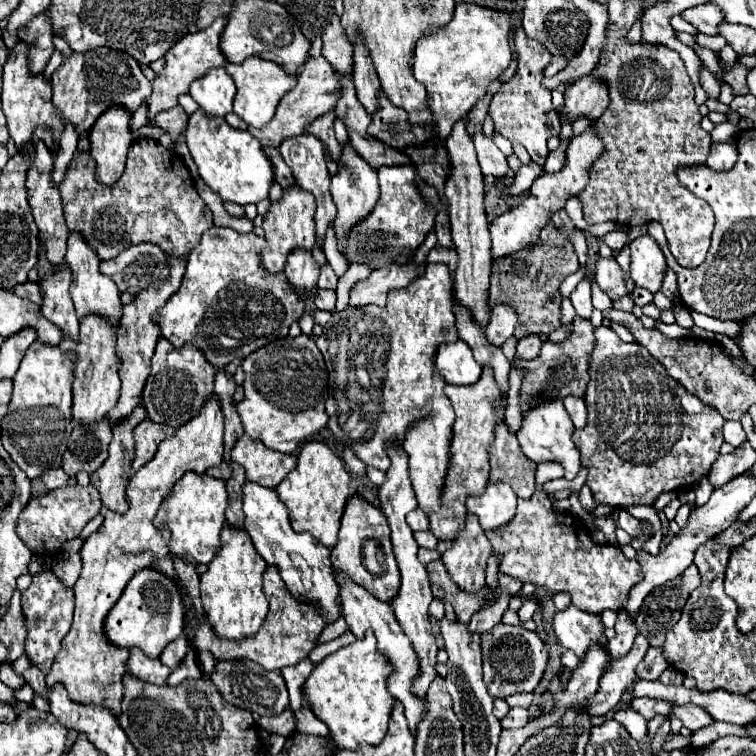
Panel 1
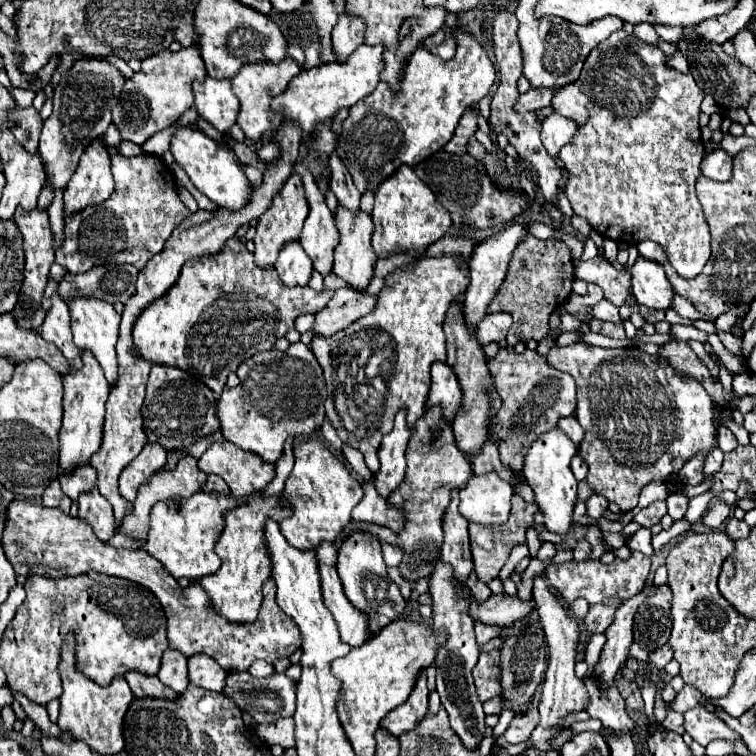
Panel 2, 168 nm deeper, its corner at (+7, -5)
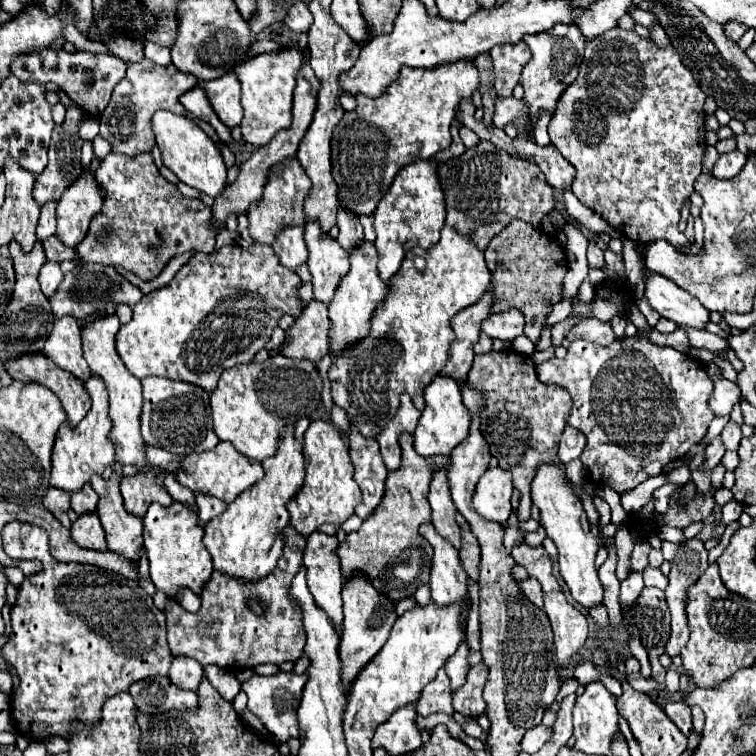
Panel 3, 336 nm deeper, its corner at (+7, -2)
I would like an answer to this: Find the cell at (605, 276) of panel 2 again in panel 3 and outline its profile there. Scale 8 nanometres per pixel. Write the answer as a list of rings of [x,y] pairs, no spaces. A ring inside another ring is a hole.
[[[591,241],[589,249],[587,249],[587,261],[591,269],[603,269],[605,267],[605,259],[603,259],[603,251]]]

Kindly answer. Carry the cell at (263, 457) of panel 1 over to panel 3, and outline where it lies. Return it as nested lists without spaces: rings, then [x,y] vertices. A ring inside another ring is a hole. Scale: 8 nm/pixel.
[[[219,441],[217,447],[211,451],[187,455],[187,459],[183,461],[183,467],[177,471],[177,479],[181,485],[189,487],[191,491],[203,491],[213,497],[219,497],[225,503],[231,503],[239,493],[249,489],[263,475],[265,475],[265,471],[259,461],[245,457],[243,453],[237,453],[237,449],[233,449],[233,445],[229,445],[225,441]]]

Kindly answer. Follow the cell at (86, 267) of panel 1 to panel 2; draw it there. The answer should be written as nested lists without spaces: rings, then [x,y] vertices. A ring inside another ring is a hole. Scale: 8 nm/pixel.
[[[93,298],[73,300],[69,304],[69,312],[71,312],[71,328],[73,328],[73,336],[75,336],[75,346],[83,352],[89,350],[97,358],[101,368],[105,370],[105,378],[107,378],[109,386],[115,386],[115,382],[117,382],[115,344],[117,344],[117,338],[119,338],[121,316],[115,312],[115,308],[111,304],[105,304],[101,300],[93,300]]]

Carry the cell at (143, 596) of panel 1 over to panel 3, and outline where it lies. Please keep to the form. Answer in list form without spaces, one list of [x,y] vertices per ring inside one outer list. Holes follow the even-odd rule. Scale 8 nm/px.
[[[55,563],[53,567],[43,567],[37,575],[25,577],[21,583],[17,603],[11,609],[13,631],[1,649],[3,659],[21,681],[15,693],[11,693],[11,715],[15,727],[29,741],[43,741],[51,735],[67,739],[71,719],[97,723],[107,697],[127,691],[139,679],[167,675],[173,659],[165,639],[165,615],[137,581],[93,565]]]

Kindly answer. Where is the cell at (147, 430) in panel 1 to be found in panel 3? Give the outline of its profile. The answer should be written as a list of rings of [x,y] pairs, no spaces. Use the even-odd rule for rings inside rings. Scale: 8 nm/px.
[[[149,469],[149,473],[137,473],[121,479],[121,495],[125,499],[125,509],[137,517],[145,517],[147,507],[157,501],[161,505],[171,505],[173,499],[165,487],[163,469]]]

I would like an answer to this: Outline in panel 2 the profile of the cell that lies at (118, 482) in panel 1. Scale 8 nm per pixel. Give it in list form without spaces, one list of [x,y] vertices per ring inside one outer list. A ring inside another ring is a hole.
[[[93,488],[89,496],[81,496],[79,500],[79,518],[85,520],[95,536],[101,542],[107,542],[115,534],[115,520],[113,520],[113,510],[109,508],[109,502]]]

